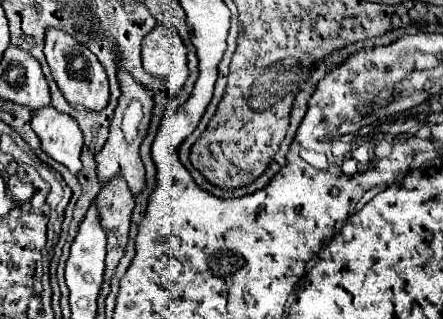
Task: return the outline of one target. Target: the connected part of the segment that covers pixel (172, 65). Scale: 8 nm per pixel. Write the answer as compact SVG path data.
M156 24L154 30L150 30L142 40L144 70L162 80L170 96L178 94L188 78L186 54L188 48L172 26Z

